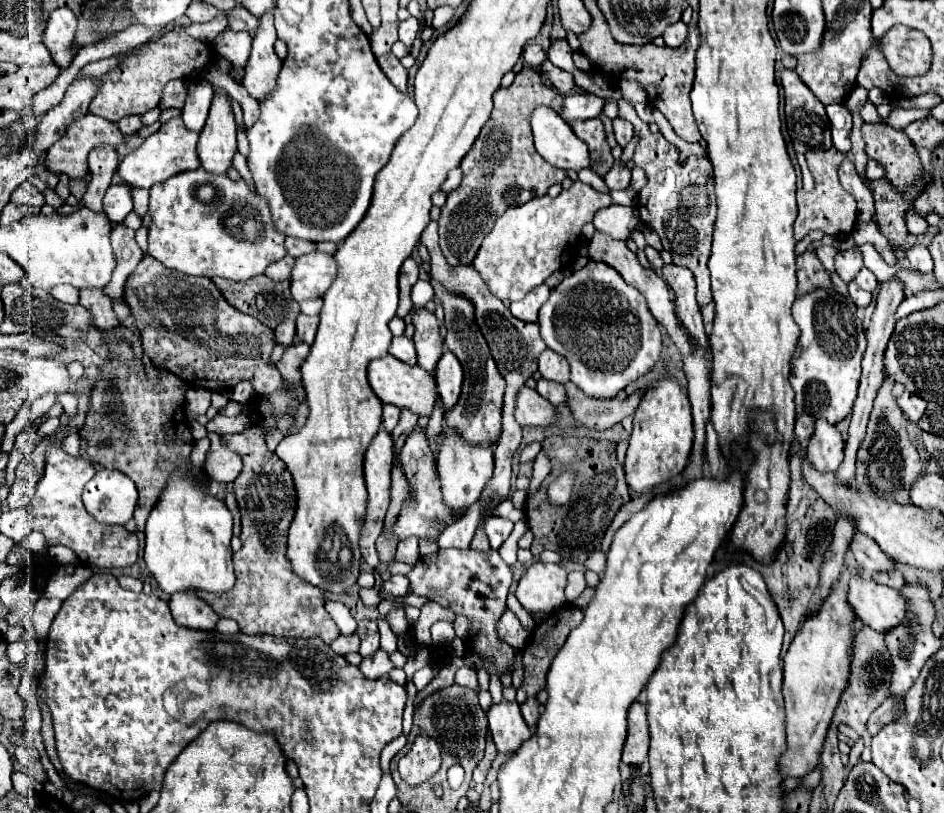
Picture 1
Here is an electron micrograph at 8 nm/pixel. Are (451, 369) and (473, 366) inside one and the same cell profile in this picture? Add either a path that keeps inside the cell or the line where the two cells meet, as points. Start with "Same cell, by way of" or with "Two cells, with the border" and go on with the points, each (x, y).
Two cells, with the border (446, 350), (451, 351), (451, 353), (457, 356), (464, 371), (463, 388), (458, 405), (455, 405), (455, 408), (451, 409), (449, 414), (446, 414)

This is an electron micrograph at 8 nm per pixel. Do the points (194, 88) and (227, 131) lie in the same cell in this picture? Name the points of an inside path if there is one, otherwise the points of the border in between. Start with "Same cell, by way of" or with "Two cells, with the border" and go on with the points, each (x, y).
Two cells, with the border (199, 134), (201, 134), (201, 131), (203, 130), (203, 127), (205, 127), (205, 123), (207, 122), (207, 117), (209, 116), (209, 111), (215, 93)

